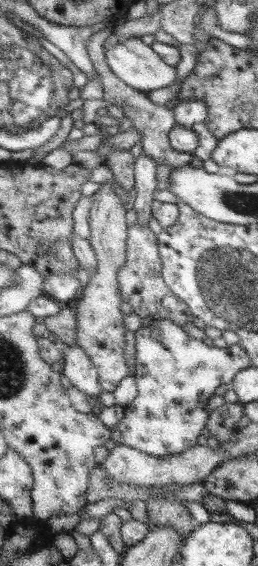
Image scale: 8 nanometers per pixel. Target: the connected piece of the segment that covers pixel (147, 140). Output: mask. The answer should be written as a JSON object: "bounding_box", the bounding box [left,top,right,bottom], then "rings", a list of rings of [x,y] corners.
{"bounding_box":[86,27,194,168],"rings":[[[113,27],[104,28],[94,32],[94,35],[91,35],[86,40],[86,50],[102,82],[104,91],[104,97],[102,99],[122,107],[125,117],[132,119],[133,127],[141,133],[141,143],[145,153],[148,154],[152,160],[154,159],[158,166],[169,165],[176,168],[190,164],[192,159],[194,159],[194,155],[176,151],[169,142],[170,130],[177,125],[175,114],[165,108],[164,105],[159,106],[154,104],[150,101],[150,98],[148,98],[148,93],[145,96],[142,92],[130,87],[112,73],[112,69],[108,66],[105,57],[104,47],[104,42],[112,33]]]}

